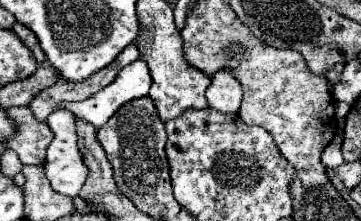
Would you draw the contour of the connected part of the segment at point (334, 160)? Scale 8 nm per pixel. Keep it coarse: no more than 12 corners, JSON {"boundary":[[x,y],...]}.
{"boundary":[[330,143],[322,153],[322,163],[336,169],[344,163],[340,143]]}

